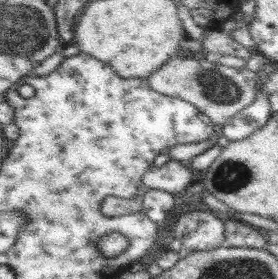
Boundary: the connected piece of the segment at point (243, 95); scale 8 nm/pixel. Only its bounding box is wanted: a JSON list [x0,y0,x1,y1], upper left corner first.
[148,48,258,162]

